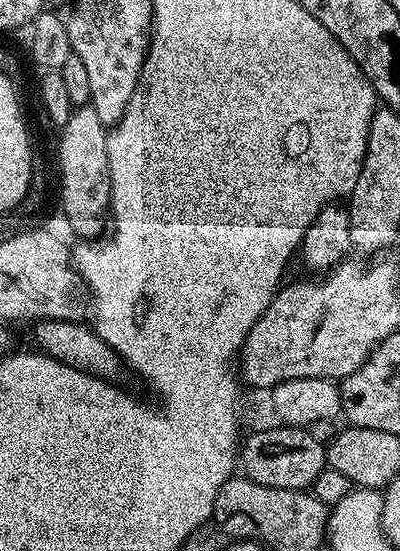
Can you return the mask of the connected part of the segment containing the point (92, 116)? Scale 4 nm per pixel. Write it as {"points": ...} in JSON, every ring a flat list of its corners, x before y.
{"points":[[75,107,59,134,59,179,63,182,63,211,79,237,104,234,103,214,111,206,111,159,107,156,109,128,103,124,95,108]]}

